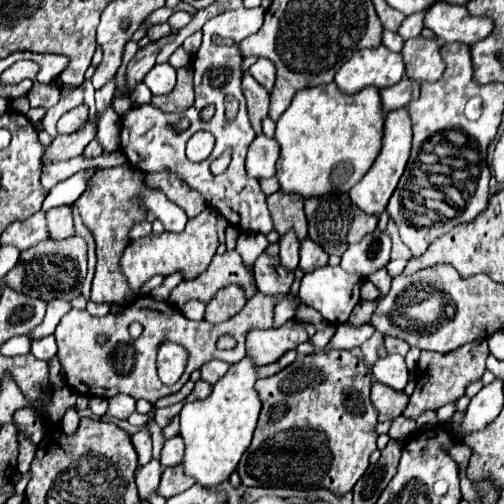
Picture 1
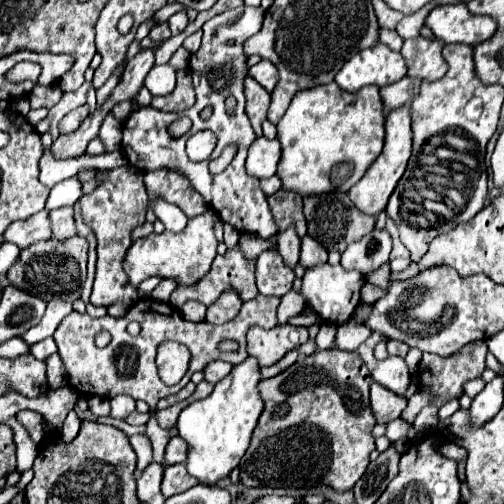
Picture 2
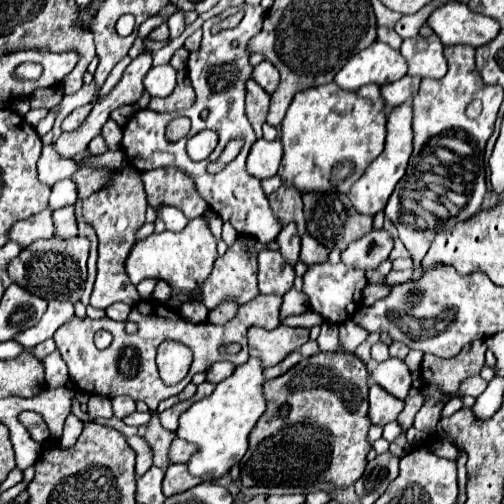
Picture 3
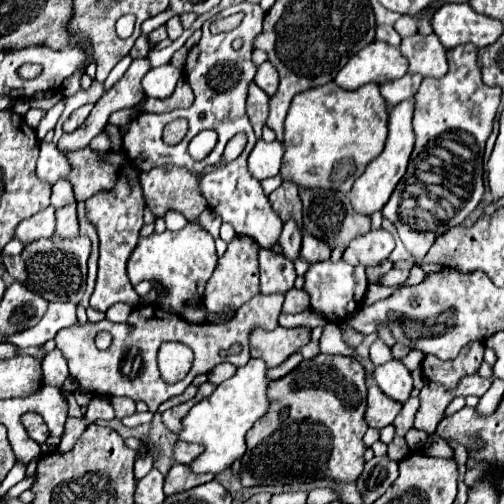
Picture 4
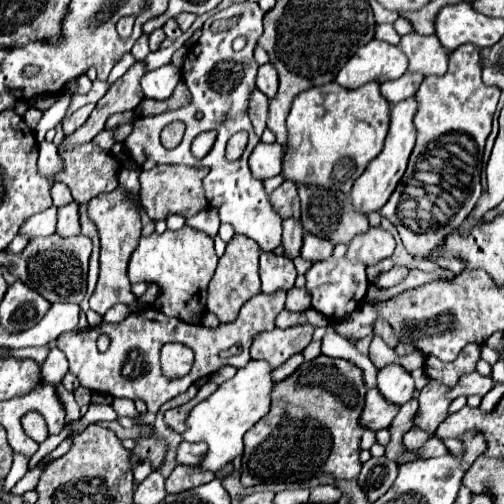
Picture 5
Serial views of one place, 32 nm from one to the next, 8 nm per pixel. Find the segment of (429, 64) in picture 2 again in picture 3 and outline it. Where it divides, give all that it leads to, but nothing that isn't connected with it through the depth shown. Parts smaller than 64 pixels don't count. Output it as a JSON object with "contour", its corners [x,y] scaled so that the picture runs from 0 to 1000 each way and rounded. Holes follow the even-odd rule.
{"contour":[[[869,71],[806,75],[794,91],[798,111],[810,119],[810,147],[837,155],[877,155],[889,143],[881,91]]]}

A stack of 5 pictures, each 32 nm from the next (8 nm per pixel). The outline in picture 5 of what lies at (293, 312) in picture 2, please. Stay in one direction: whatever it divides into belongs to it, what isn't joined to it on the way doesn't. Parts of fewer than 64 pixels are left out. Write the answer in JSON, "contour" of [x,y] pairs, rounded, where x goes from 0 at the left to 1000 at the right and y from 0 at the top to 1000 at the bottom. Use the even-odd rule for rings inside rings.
{"contour":[[[579,571],[571,575],[571,591],[567,591],[567,615],[575,619],[603,619],[615,611],[615,579],[607,571]]]}

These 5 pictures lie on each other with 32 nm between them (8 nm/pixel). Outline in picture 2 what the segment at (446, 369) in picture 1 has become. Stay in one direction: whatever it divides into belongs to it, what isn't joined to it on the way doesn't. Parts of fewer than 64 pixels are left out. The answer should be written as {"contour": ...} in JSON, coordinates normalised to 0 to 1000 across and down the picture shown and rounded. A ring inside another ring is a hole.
{"contour":[[[944,675],[929,687],[921,687],[909,702],[901,706],[889,706],[889,710],[877,710],[877,706],[865,706],[865,702],[841,702],[837,706],[837,718],[829,726],[829,782],[821,782],[817,790],[810,790],[810,806],[802,810],[802,817],[794,821],[794,829],[810,841],[821,837],[825,821],[849,806],[849,802],[865,802],[865,806],[877,806],[885,802],[889,794],[897,790],[913,790],[917,786],[917,762],[937,754],[937,750],[948,750],[956,742],[956,734],[964,730],[960,726],[960,710],[964,710],[964,679],[960,675]]]}

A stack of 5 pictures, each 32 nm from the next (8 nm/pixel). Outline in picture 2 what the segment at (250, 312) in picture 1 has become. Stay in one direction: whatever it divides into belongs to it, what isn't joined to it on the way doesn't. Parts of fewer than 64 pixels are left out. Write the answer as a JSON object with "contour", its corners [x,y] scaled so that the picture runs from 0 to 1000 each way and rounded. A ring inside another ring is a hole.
{"contour":[[[512,583],[504,595],[484,599],[472,627],[448,643],[425,647],[417,639],[373,639],[361,631],[361,623],[341,611],[337,603],[321,603],[321,599],[306,599],[298,591],[282,591],[274,595],[274,603],[258,607],[254,623],[246,631],[222,631],[222,627],[206,627],[206,631],[179,631],[175,623],[151,623],[151,627],[135,627],[127,631],[127,639],[115,647],[115,655],[107,659],[107,679],[115,687],[115,698],[123,706],[123,718],[135,734],[135,758],[139,766],[147,766],[155,774],[159,766],[159,782],[171,786],[206,786],[206,790],[222,790],[234,782],[254,782],[266,794],[286,794],[298,813],[310,813],[313,794],[357,778],[373,758],[377,746],[385,738],[397,738],[409,730],[409,722],[425,718],[425,714],[448,714],[456,722],[476,722],[492,710],[488,698],[488,659],[496,647],[516,647],[516,651],[544,651],[548,647],[548,611],[556,603],[552,587],[524,587]],[[270,635],[278,643],[278,663],[274,667],[258,667],[250,659],[250,643]],[[210,655],[222,663],[222,679],[210,690],[194,690],[187,683],[187,667]],[[325,675],[345,675],[365,683],[377,698],[381,698],[381,718],[377,730],[369,738],[369,746],[349,762],[349,766],[329,766],[317,746],[310,746],[310,690],[317,679]],[[440,675],[468,675],[476,683],[472,698],[437,698],[433,683]]]}

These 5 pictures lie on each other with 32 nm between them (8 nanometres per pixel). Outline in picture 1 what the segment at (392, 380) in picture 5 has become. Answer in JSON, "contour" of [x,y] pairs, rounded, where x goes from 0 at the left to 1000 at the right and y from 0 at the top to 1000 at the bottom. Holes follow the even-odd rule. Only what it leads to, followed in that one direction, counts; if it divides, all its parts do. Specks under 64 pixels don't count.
{"contour":[[[774,702],[758,714],[750,714],[738,730],[738,746],[742,746],[746,758],[758,758],[770,770],[790,774],[790,778],[798,778],[806,770],[810,754],[813,754],[802,710],[786,706],[786,702]]]}

